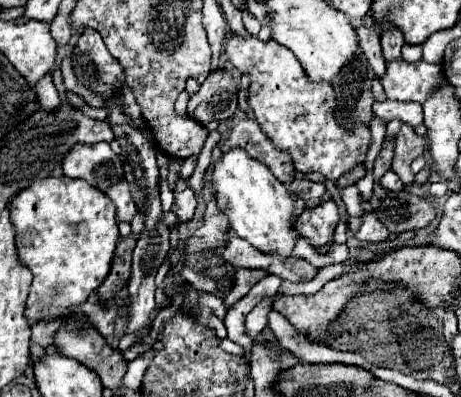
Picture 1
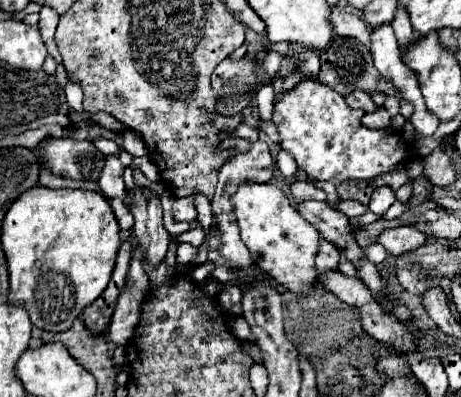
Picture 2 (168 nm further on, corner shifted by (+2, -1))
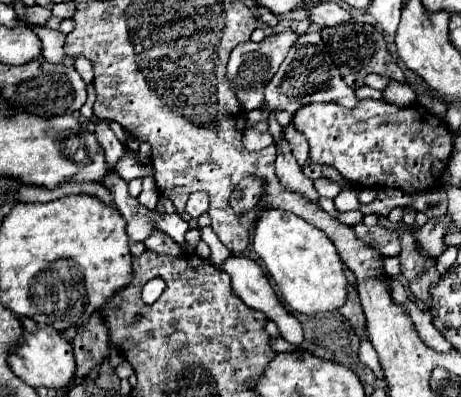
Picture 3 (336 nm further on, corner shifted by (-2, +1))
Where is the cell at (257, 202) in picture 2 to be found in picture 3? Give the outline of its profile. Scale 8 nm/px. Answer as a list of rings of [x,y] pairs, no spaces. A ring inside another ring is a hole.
[[[266,208],[254,222],[252,234],[254,252],[264,260],[270,276],[278,284],[284,300],[292,310],[302,314],[316,314],[338,310],[344,304],[348,284],[344,276],[344,262],[340,260],[332,240],[322,230],[308,224],[304,218],[294,216],[292,212]]]

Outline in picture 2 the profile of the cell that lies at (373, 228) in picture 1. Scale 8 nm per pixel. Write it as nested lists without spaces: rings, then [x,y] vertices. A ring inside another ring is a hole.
[[[400,226],[400,228],[392,228],[392,230],[386,230],[380,234],[378,242],[394,256],[398,254],[404,254],[404,252],[410,252],[410,250],[416,250],[420,248],[422,244],[426,244],[426,234],[412,228],[412,226]]]

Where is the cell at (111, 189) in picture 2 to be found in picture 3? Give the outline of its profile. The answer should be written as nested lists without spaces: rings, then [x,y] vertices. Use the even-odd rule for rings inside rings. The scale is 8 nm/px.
[[[98,122],[96,124],[96,138],[98,138],[100,146],[104,148],[106,166],[110,168],[110,172],[116,172],[116,164],[124,158],[122,142],[114,136],[114,132],[106,126],[106,122]]]

